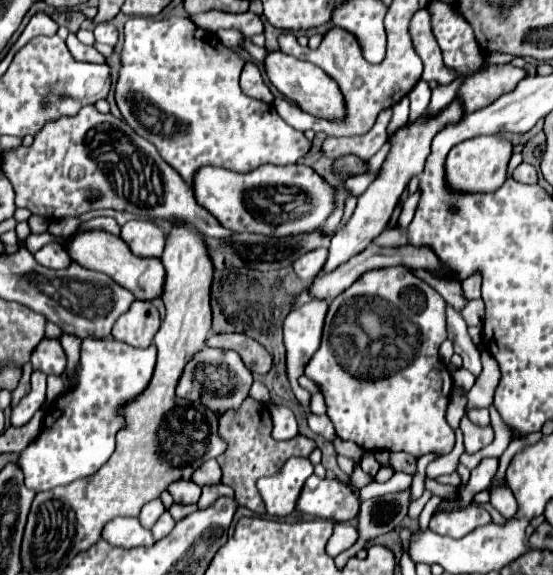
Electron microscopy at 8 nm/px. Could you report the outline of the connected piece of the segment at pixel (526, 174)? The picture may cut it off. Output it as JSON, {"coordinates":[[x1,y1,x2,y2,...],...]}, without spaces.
{"coordinates":[[527,162,519,164,519,166,513,170,511,176,513,176,517,182,523,182,523,184,537,184,537,172,535,172,535,168,533,168,531,164,527,164]]}

